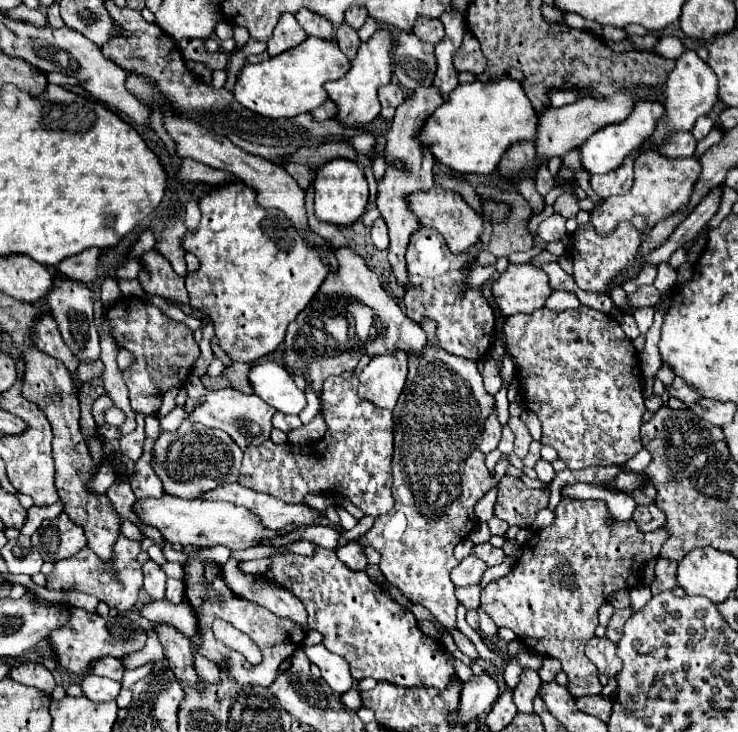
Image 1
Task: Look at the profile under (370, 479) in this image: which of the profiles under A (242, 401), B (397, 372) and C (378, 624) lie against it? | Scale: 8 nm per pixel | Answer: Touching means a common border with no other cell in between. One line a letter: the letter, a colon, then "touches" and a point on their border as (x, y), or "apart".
A: touches (255, 445)
B: touches (370, 401)
C: apart

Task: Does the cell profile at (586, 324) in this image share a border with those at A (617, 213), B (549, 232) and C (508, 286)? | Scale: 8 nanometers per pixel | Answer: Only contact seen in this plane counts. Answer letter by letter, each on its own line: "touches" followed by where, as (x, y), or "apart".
A: apart
B: apart
C: touches (525, 313)

